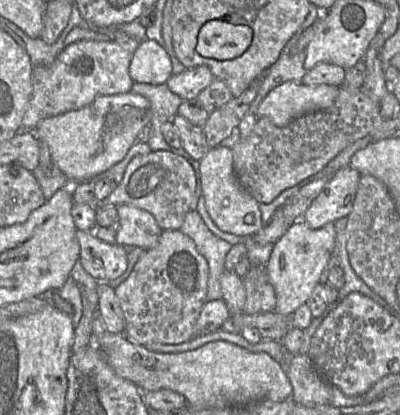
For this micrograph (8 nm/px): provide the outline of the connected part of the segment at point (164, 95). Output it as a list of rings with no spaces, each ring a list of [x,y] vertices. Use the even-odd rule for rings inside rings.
[[[132,83],[131,91],[139,94],[151,103],[152,117],[149,123],[150,133],[147,144],[151,151],[169,151],[182,156],[194,169],[196,178],[195,193],[190,202],[189,210],[197,210],[199,196],[202,194],[200,164],[194,160],[183,148],[174,148],[167,144],[161,133],[161,126],[177,114],[178,107],[183,103],[183,99],[174,94],[166,85]]]

